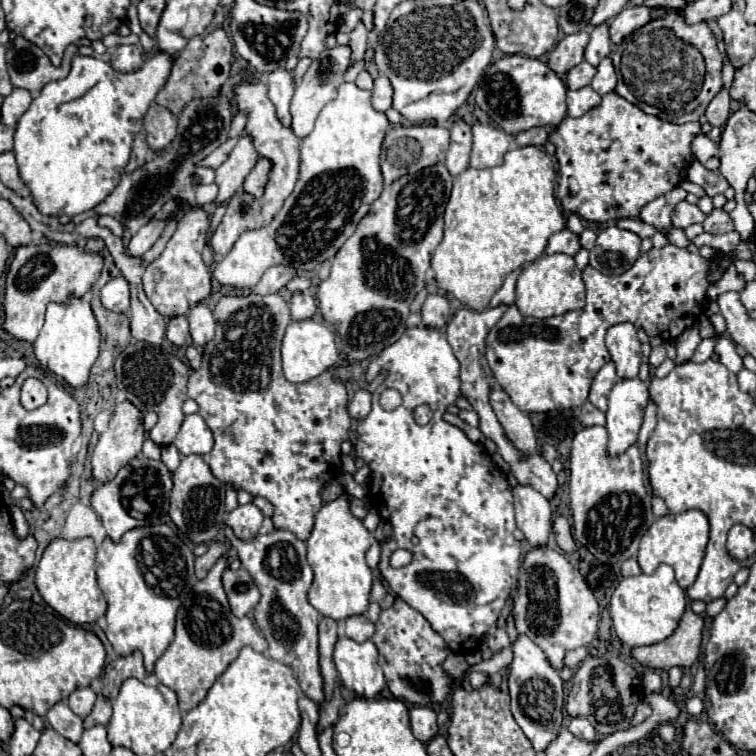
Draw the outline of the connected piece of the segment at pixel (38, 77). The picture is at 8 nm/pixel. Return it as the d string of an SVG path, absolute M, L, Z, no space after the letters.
M22 36L16 38L14 48L6 52L8 62L8 74L14 84L14 88L24 88L32 94L38 94L48 82L62 80L70 72L70 60L78 52L78 46L70 44L64 52L62 66L54 68L48 60L48 56L28 40L22 40Z

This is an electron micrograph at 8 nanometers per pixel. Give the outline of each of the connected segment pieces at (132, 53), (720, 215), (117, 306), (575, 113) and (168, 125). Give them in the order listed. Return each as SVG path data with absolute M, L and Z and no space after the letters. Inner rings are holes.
M118 46L110 52L112 68L118 72L134 72L144 64L144 52L140 46Z
M712 210L712 214L706 216L706 220L704 220L704 230L708 234L726 234L726 232L734 230L734 224L732 224L732 218L728 212Z
M116 276L100 290L102 304L112 312L126 312L130 308L130 290L124 276Z
M590 86L580 88L580 90L568 90L568 110L566 114L572 118L578 118L582 114L586 114L590 108L600 104L600 94L596 94Z
M152 104L144 118L148 146L154 152L162 152L164 148L168 148L176 136L176 124L178 124L176 116L170 110L166 110L158 104Z

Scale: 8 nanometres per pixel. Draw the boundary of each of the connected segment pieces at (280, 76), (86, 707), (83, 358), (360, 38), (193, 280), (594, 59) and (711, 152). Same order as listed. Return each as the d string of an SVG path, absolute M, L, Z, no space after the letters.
M278 70L266 76L268 82L268 98L276 106L276 116L284 126L290 126L290 100L294 94L292 74L288 70Z
M78 688L68 696L68 706L74 714L78 714L80 718L86 718L96 702L96 694L92 688Z
M74 298L66 304L50 304L40 336L34 342L34 354L42 366L64 378L72 388L82 388L88 382L92 364L100 352L100 332L92 308L86 300Z
M360 22L350 34L336 34L336 44L342 44L342 46L350 46L352 50L352 56L350 60L352 62L358 62L364 58L364 52L366 52L366 38L368 38L368 30L364 28L364 24Z
M188 208L186 216L178 220L178 228L170 242L166 244L164 252L148 264L142 282L144 292L158 314L164 318L182 316L186 314L194 304L202 302L206 296L210 296L210 268L202 262L202 250L206 246L206 234L208 234L210 220L204 210L200 208Z
M600 24L598 28L592 28L584 60L590 62L592 66L598 66L600 60L606 58L610 52L612 52L612 42L610 42L610 36L608 36L608 26Z
M698 134L692 140L692 153L695 160L700 160L702 164L718 154L718 144L714 144L705 134Z

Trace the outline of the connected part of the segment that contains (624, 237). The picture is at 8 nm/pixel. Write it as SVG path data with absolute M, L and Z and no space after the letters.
M610 226L598 234L596 246L590 250L590 266L598 268L602 274L622 274L638 260L638 256L640 256L640 238L634 232Z

